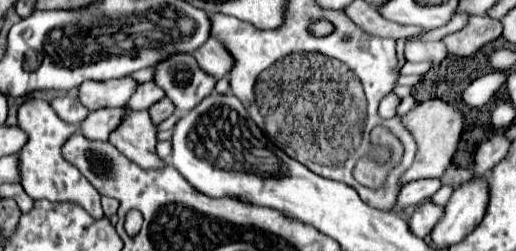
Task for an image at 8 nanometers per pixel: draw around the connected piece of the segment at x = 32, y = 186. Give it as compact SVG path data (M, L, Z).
M27 98L25 104L17 110L17 126L27 134L27 144L19 152L19 176L21 186L33 200L49 200L49 202L75 202L83 210L87 210L95 220L105 218L99 202L97 190L91 182L71 164L61 158L61 146L65 138L77 132L77 126L61 122L53 112L51 104L41 98Z

